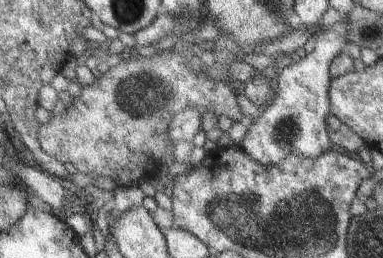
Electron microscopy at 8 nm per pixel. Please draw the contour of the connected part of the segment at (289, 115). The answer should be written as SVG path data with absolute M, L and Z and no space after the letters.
M343 16L340 21L331 26L321 28L312 39L312 48L300 62L296 62L296 64L292 64L289 67L286 66L283 70L278 70L277 97L273 104L266 108L265 114L258 118L258 121L254 122L254 124L249 125L249 131L242 143L242 148L264 165L281 164L290 153L299 153L304 157L317 158L323 153L334 149L327 134L326 118L331 114L329 86L332 78L330 66L332 60L346 50L348 42L349 23L344 18L346 16Z

